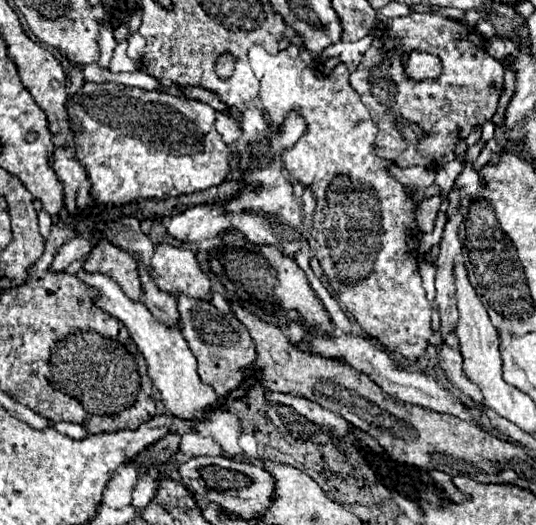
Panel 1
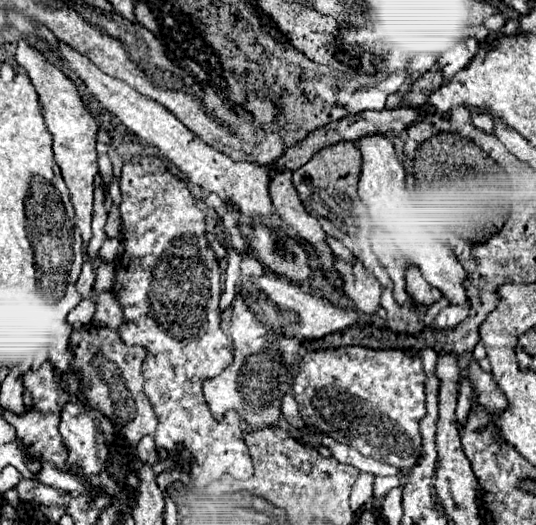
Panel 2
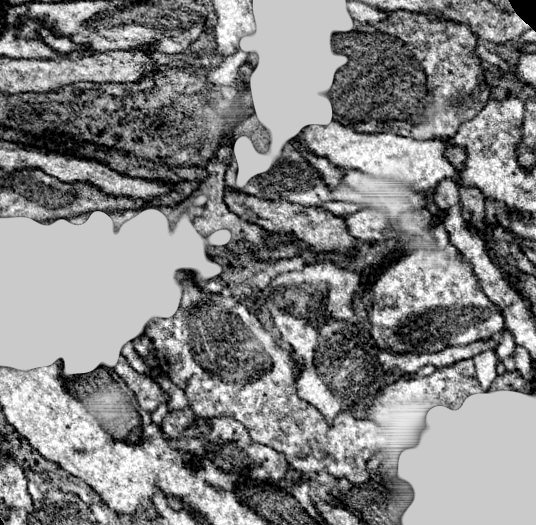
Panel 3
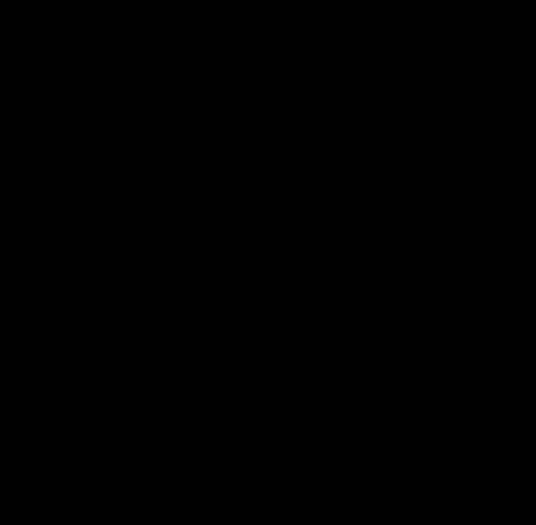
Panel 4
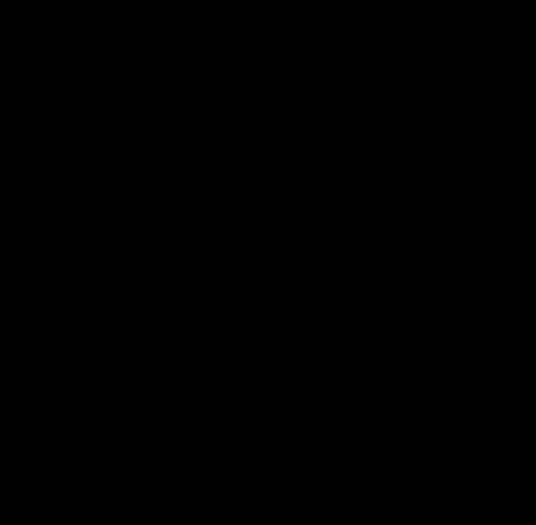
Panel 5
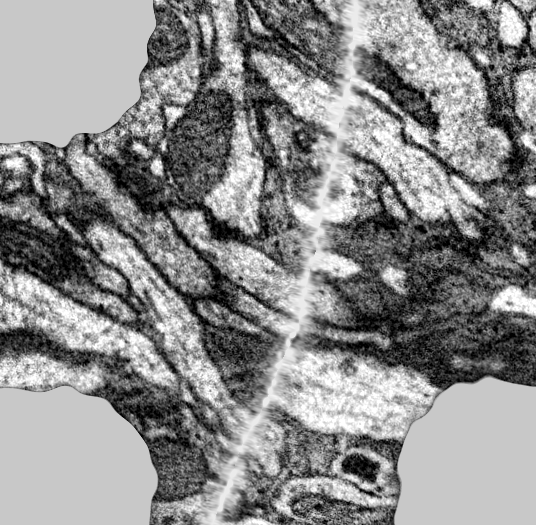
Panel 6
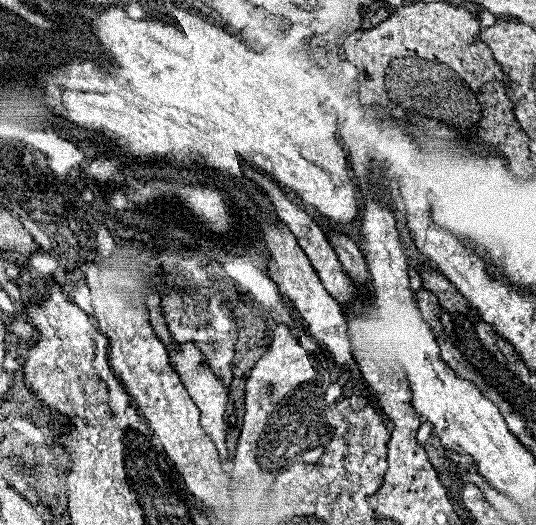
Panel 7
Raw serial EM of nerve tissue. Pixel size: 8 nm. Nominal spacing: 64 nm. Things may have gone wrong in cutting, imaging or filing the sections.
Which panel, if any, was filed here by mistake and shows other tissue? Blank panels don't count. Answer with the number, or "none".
none

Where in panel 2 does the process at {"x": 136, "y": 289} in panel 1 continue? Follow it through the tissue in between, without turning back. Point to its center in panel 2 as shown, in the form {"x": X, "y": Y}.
{"x": 422, "y": 294}

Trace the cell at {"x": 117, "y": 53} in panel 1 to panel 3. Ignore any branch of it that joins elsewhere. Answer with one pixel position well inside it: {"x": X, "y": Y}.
{"x": 505, "y": 349}

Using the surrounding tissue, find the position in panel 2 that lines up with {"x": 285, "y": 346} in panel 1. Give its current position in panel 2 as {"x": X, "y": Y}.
{"x": 266, "y": 178}

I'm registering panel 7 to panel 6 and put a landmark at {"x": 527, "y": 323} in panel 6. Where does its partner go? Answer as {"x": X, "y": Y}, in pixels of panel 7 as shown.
{"x": 63, "y": 129}

